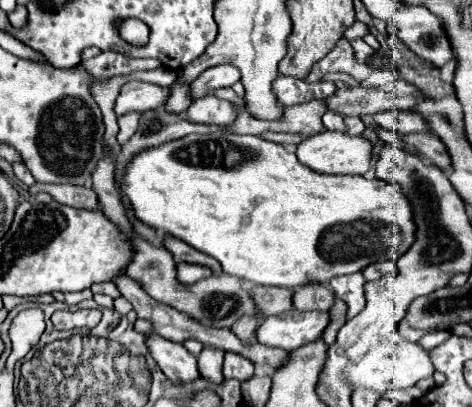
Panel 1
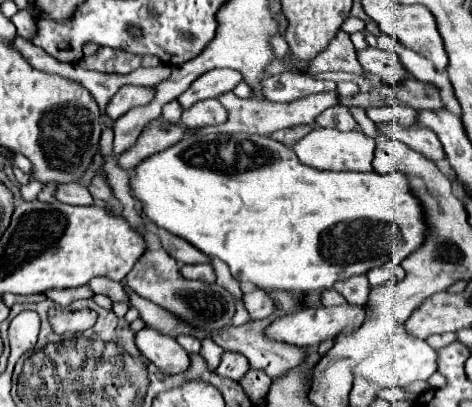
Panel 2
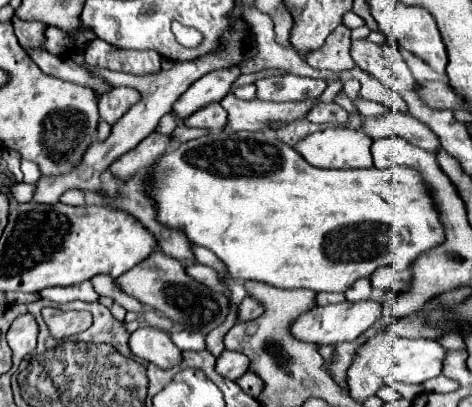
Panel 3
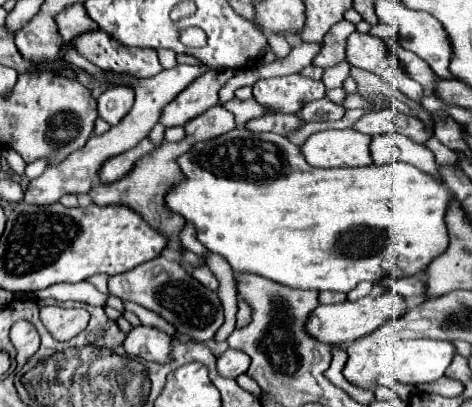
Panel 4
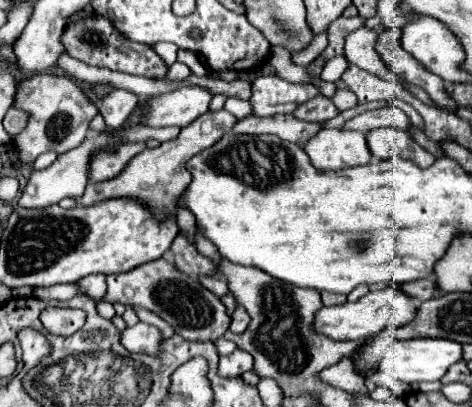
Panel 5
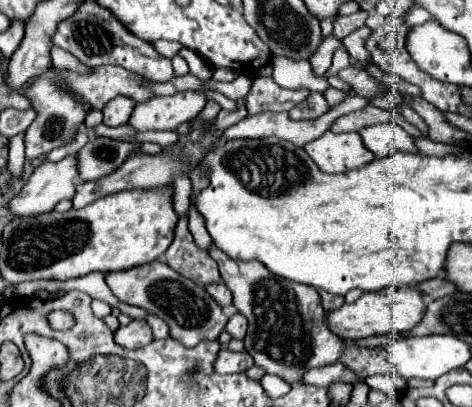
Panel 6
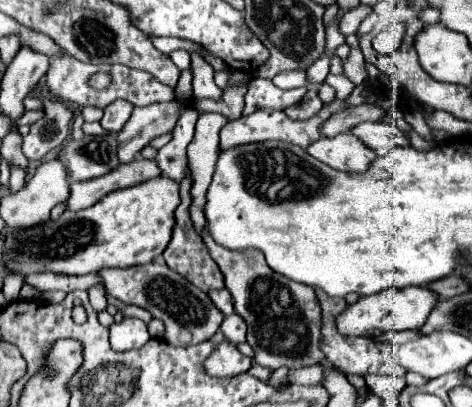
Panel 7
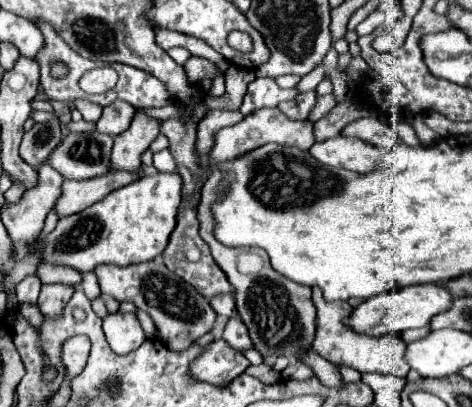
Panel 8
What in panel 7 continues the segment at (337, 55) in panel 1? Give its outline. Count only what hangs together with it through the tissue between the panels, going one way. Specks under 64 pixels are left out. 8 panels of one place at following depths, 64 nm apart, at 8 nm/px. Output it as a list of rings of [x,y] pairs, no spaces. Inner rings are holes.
[[[360,4],[360,6],[356,6],[354,10],[346,12],[346,14],[342,16],[342,22],[340,22],[342,34],[356,34],[360,22],[362,22],[370,12],[372,12],[372,6],[366,6],[366,4]]]

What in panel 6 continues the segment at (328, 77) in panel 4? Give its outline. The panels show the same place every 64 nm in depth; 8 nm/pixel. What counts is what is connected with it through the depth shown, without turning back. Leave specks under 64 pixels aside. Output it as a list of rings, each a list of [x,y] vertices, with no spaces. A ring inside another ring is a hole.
[[[338,48],[338,50],[334,52],[334,62],[332,62],[332,68],[328,70],[328,74],[334,76],[334,74],[338,74],[342,68],[348,68],[348,66],[350,66],[350,54],[346,52],[346,48]]]

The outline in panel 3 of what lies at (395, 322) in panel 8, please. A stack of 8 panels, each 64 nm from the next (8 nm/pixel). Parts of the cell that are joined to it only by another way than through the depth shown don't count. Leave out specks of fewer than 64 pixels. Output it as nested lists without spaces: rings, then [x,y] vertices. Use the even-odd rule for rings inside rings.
[[[362,300],[362,302],[340,302],[332,306],[314,306],[310,312],[302,314],[292,324],[292,334],[298,340],[312,342],[312,344],[340,344],[340,342],[352,342],[358,336],[362,336],[378,318],[382,316],[382,304],[374,300]]]

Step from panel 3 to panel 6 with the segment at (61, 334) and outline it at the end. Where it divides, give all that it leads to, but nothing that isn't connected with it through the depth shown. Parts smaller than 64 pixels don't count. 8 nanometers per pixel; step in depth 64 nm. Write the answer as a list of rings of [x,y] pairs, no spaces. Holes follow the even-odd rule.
[[[52,312],[48,316],[48,320],[50,320],[50,326],[56,328],[56,330],[68,330],[74,324],[72,314],[68,314],[68,312]]]

